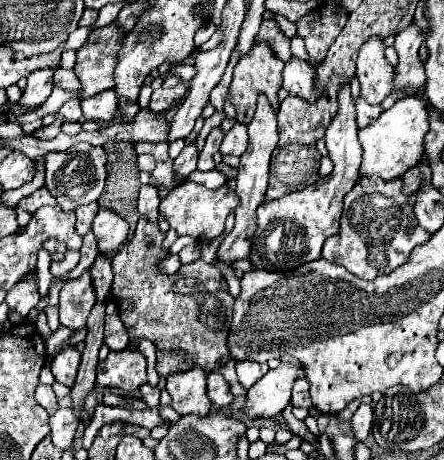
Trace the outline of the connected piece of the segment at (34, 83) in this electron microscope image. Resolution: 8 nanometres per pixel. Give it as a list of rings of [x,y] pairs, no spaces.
[[[61,62],[57,66],[39,68],[39,70],[31,72],[29,78],[27,78],[27,90],[23,92],[19,104],[29,106],[29,108],[35,108],[35,106],[43,104],[53,90],[53,74],[55,74],[57,68],[61,68]]]

